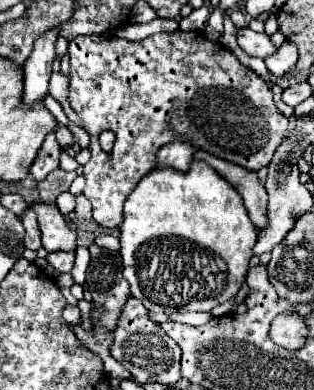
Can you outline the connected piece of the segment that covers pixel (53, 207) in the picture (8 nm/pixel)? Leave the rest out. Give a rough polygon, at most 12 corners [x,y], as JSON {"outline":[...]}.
{"outline":[[33,202],[47,252],[75,250],[77,236],[57,204]]}

